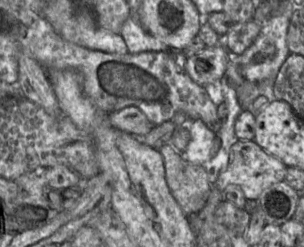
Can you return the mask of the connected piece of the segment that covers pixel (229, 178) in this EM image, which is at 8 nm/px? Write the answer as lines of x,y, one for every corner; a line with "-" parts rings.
238,140
230,149
227,167
213,185
222,192
229,186
238,186
246,199
256,200
264,190
284,181
287,168
254,140

